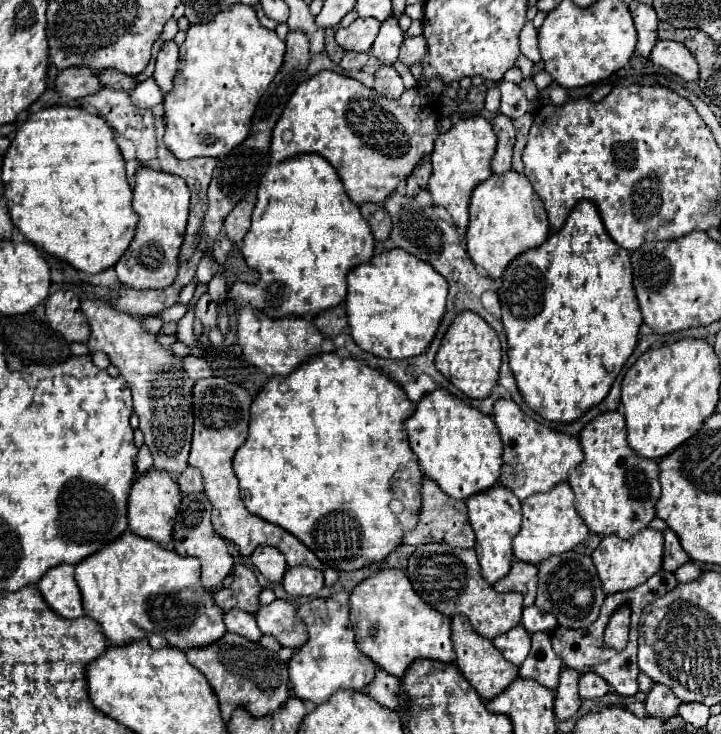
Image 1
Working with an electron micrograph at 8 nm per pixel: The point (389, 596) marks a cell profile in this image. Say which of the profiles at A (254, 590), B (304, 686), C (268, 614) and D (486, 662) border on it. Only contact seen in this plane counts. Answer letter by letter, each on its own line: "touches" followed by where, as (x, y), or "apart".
A: apart
B: touches (354, 634)
C: apart
D: touches (452, 640)

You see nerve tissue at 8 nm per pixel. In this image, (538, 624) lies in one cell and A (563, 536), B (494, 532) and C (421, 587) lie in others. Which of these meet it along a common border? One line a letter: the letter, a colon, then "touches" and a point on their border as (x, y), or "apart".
A: apart
B: apart
C: touches (521, 615)

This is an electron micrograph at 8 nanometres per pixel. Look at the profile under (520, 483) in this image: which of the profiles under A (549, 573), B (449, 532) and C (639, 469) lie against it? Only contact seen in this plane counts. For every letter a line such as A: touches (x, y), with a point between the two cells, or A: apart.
A: apart
B: apart
C: touches (580, 462)

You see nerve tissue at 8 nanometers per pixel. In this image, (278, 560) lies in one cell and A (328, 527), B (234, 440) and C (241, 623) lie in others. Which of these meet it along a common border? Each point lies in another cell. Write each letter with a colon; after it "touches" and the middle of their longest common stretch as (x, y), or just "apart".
A: apart
B: touches (272, 546)
C: apart

